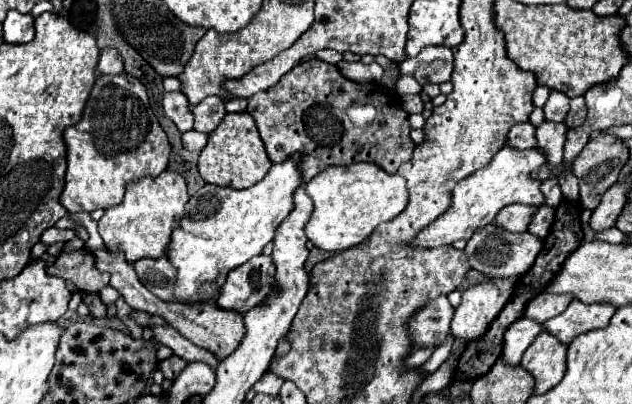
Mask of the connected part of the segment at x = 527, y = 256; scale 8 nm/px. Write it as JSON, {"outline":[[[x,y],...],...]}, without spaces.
{"outline":[[[487,225],[487,229],[477,229],[473,237],[469,239],[465,253],[469,257],[469,265],[493,279],[511,277],[511,275],[523,275],[531,269],[535,257],[539,255],[539,249],[543,249],[543,239],[533,237],[529,231],[525,233],[509,233],[495,225]]]}

